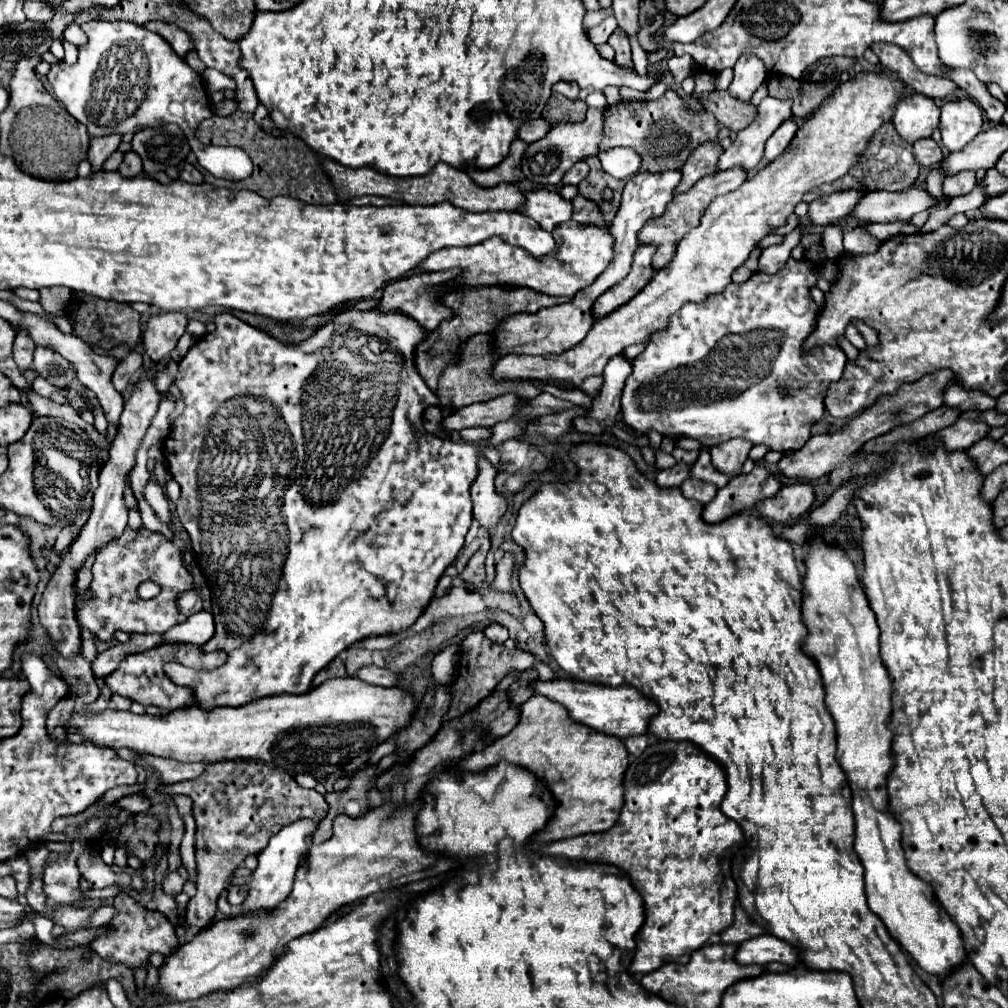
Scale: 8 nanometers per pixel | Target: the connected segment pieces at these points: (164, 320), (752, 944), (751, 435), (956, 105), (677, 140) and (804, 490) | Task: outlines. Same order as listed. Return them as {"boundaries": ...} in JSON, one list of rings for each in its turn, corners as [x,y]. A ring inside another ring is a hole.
{"boundaries":[[[[166,312],[152,316],[148,320],[146,332],[142,334],[144,354],[156,364],[166,360],[174,350],[178,338],[184,334],[186,322],[188,322],[186,316],[180,312]]],[[[772,934],[756,936],[754,940],[746,940],[746,944],[738,944],[736,962],[742,966],[756,964],[764,966],[768,962],[782,962],[782,964],[796,964],[798,956],[794,948]]],[[[788,260],[788,264],[768,276],[768,274],[762,274],[762,272],[756,272],[752,274],[746,282],[742,282],[740,286],[738,284],[730,284],[726,286],[726,290],[718,296],[710,296],[706,302],[702,304],[684,304],[682,310],[678,310],[676,314],[672,314],[670,318],[670,328],[662,330],[662,332],[656,332],[648,346],[644,348],[642,354],[638,354],[632,362],[632,372],[630,376],[626,378],[626,386],[622,390],[622,422],[632,428],[634,432],[638,434],[648,434],[652,430],[660,432],[662,436],[668,436],[668,438],[696,438],[702,446],[706,448],[712,448],[716,444],[722,444],[730,438],[744,438],[744,440],[750,440],[752,444],[764,444],[768,446],[770,450],[778,450],[778,452],[786,452],[786,450],[798,450],[806,444],[806,440],[810,438],[810,428],[814,422],[820,420],[820,416],[824,414],[824,396],[826,396],[826,390],[828,390],[828,384],[838,380],[842,376],[842,370],[844,370],[844,362],[846,362],[846,354],[840,350],[840,348],[832,348],[832,346],[822,346],[822,348],[814,348],[812,352],[808,352],[808,356],[802,356],[802,340],[814,330],[816,326],[816,314],[818,314],[818,306],[810,300],[810,294],[808,290],[816,284],[818,276],[824,276],[826,280],[834,282],[836,278],[836,264],[834,260],[828,260],[826,264],[812,264],[808,260]]],[[[972,100],[946,102],[940,108],[942,142],[950,152],[960,152],[982,130],[982,112]]],[[[666,90],[664,96],[652,102],[620,102],[608,106],[604,112],[604,140],[600,150],[618,146],[632,146],[642,156],[640,172],[666,172],[680,170],[688,158],[688,150],[700,144],[700,132],[704,140],[716,140],[718,128],[714,116],[706,110],[694,110],[688,106],[688,98],[682,98],[674,90]],[[656,124],[660,124],[656,132]],[[692,128],[692,134],[688,132]]],[[[792,484],[784,486],[774,498],[768,498],[754,508],[762,518],[790,524],[800,518],[814,502],[814,490],[810,484]]]]}

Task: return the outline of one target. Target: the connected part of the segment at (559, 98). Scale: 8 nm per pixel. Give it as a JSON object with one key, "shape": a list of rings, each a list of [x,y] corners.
{"shape":[[[552,94],[550,100],[546,102],[546,108],[542,110],[542,116],[556,124],[556,122],[572,122],[572,120],[582,120],[584,114],[586,114],[586,104],[582,100],[576,100],[576,102],[570,102],[568,98],[564,98],[562,94]]]}

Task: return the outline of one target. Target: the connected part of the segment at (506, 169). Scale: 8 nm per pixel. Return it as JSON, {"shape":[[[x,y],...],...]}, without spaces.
{"shape":[[[516,138],[514,144],[510,146],[510,154],[506,156],[506,160],[502,160],[502,164],[490,168],[490,170],[476,170],[476,168],[468,168],[468,176],[480,184],[480,186],[486,186],[486,188],[492,188],[492,186],[498,186],[502,182],[518,182],[522,180],[522,170],[520,170],[520,160],[522,160],[522,154],[526,150],[528,142]]]}

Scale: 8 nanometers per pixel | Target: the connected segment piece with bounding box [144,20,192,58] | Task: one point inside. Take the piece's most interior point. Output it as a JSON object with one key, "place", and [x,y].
{"place":[180,41]}

